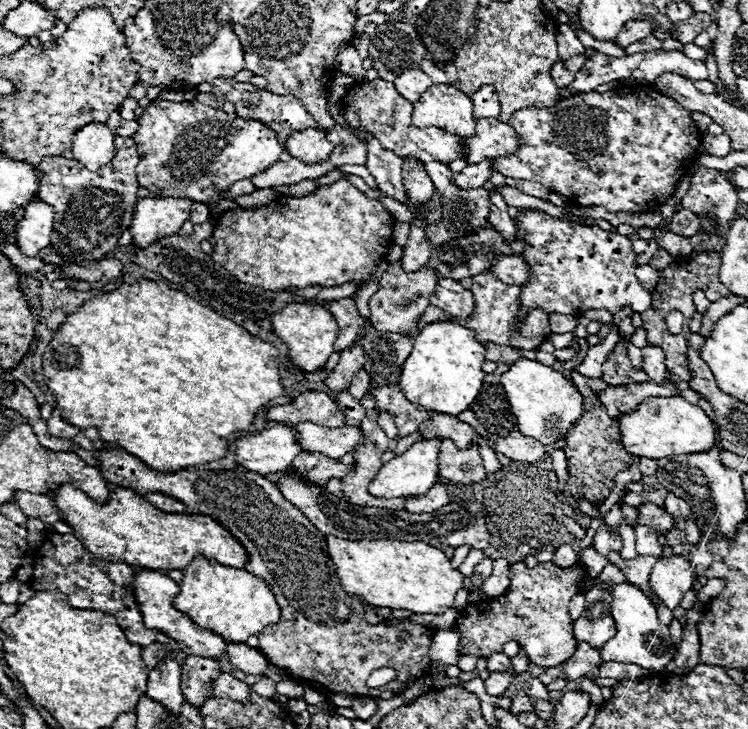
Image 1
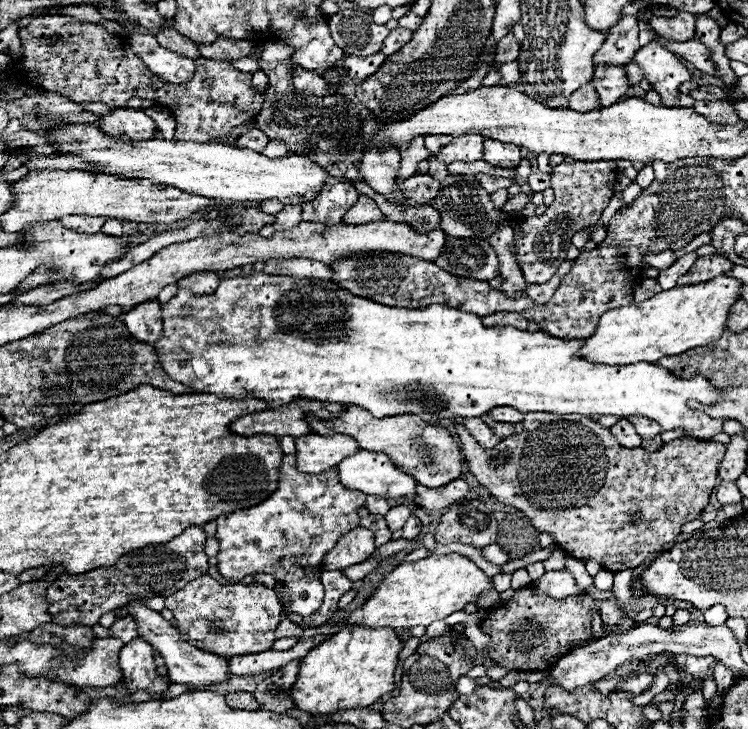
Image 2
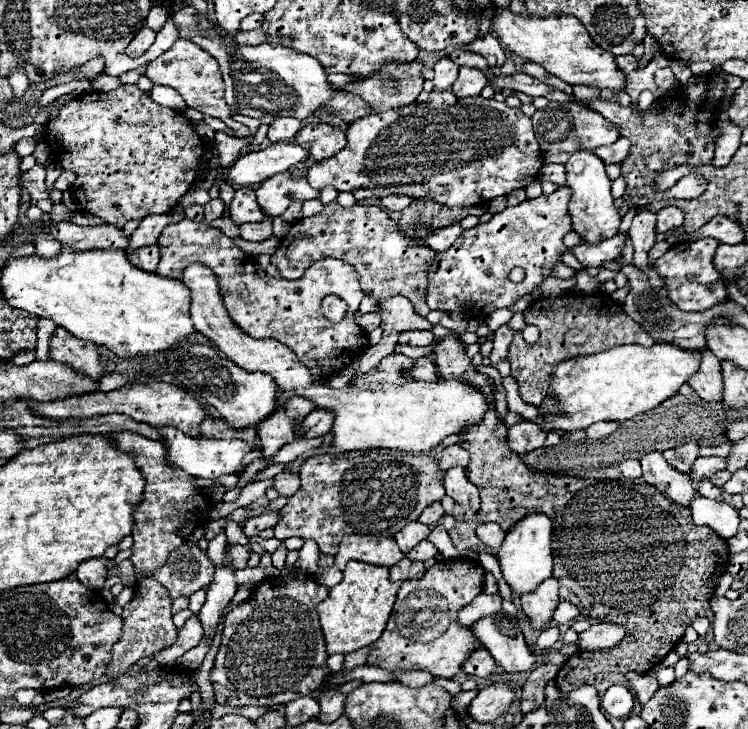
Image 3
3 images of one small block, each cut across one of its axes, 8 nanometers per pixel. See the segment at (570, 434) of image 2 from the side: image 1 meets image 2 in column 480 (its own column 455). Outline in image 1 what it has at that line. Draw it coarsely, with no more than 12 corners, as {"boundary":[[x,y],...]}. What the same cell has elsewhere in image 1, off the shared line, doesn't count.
{"boundary":[[442,440],[438,470],[442,482],[480,484],[486,470],[478,446],[458,450]]}

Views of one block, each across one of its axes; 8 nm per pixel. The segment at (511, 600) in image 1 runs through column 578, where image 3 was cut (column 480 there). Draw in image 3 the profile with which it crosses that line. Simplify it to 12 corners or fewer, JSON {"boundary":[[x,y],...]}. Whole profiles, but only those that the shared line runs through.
{"boundary":[[454,558],[404,580],[366,664],[452,678],[478,646],[458,610],[484,568]]}

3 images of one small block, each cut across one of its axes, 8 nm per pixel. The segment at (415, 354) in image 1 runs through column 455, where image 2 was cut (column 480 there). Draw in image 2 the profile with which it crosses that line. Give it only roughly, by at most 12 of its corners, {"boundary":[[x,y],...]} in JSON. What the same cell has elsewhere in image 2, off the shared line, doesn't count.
{"boundary":[[224,278],[162,308],[196,392],[428,424],[496,406],[710,440],[696,374],[586,338]]}

